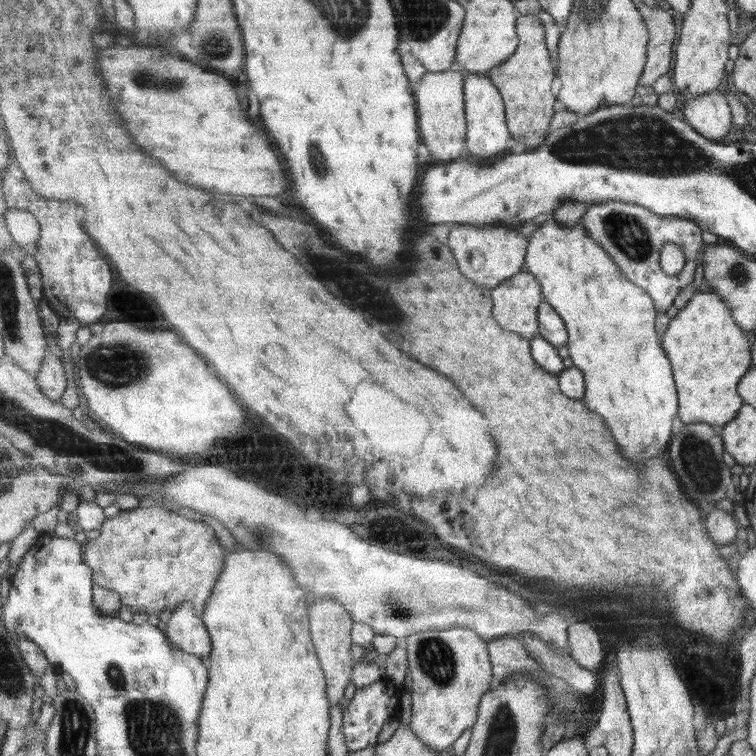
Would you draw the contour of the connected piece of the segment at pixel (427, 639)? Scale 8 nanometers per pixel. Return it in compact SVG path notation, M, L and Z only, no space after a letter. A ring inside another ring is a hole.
M473 629L423 631L406 638L412 676L411 728L435 751L447 750L477 722L482 696L496 685L488 641Z

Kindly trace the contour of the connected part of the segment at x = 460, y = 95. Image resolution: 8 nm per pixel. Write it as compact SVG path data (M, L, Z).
M449 69L445 72L427 71L414 86L417 112L420 112L420 133L433 156L452 162L467 156L468 120L464 93L464 72Z

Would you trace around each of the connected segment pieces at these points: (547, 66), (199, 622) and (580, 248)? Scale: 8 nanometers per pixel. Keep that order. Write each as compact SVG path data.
M535 14L521 15L517 23L518 35L520 36L520 46L515 54L506 60L503 64L492 68L487 72L488 77L493 81L495 88L501 91L506 104L506 120L512 138L522 146L526 147L525 152L533 152L537 150L548 138L551 132L551 123L555 116L555 104L557 104L557 96L551 90L553 78L555 78L555 68L549 57L549 50L545 44L545 28L541 24L541 20Z
M191 602L183 603L172 612L166 628L169 640L185 652L208 659L212 654L212 636L202 617L197 616Z
M549 214L546 221L541 226L537 226L533 231L530 243L528 244L526 266L528 271L539 279L544 293L544 300L556 309L568 328L569 340L567 346L570 352L569 357L573 361L573 366L583 371L586 382L586 393L583 399L587 402L587 406L593 412L597 412L597 414L601 414L605 418L605 423L611 429L613 437L621 444L621 448L625 452L625 458L629 458L633 462L647 462L651 458L663 456L665 454L665 448L670 446L671 436L673 436L673 432L671 432L673 430L673 420L675 420L675 416L680 414L680 397L677 392L672 361L669 360L668 354L665 353L660 334L657 333L656 317L659 313L656 310L653 298L643 288L640 288L632 280L628 279L622 268L613 260L613 257L605 248L592 236L588 235L586 227L583 227L581 224L575 227L561 225L555 220L553 214Z

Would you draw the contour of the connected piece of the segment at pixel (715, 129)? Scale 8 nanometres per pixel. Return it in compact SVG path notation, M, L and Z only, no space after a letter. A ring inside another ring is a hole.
M706 92L686 97L684 116L701 136L709 140L731 140L732 115L722 94Z

